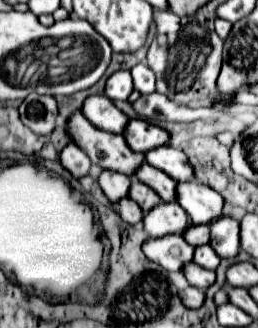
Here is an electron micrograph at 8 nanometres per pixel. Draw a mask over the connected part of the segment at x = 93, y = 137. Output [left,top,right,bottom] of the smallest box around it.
[67,111,145,177]

